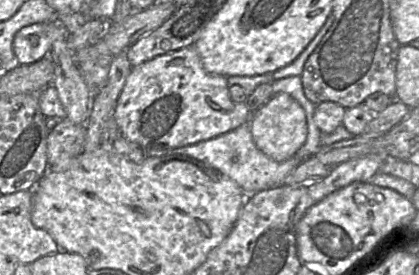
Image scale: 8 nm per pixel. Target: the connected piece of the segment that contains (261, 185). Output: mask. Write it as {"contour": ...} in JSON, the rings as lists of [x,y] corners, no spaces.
{"contour":[[[261,74],[256,76],[230,76],[227,77],[227,79],[229,86],[241,86],[244,89],[247,98],[253,93],[258,85],[272,83],[271,96],[278,93],[287,93],[301,105],[307,120],[307,138],[302,147],[290,159],[283,162],[276,162],[258,149],[253,141],[250,127],[250,117],[238,128],[215,138],[177,149],[170,149],[162,145],[149,145],[144,148],[144,153],[150,157],[160,157],[169,154],[189,156],[204,162],[211,168],[214,168],[222,174],[227,175],[231,180],[235,181],[246,194],[249,195],[254,195],[257,192],[278,188],[284,185],[286,177],[304,160],[315,155],[318,149],[321,147],[321,131],[318,129],[314,121],[314,111],[316,105],[305,96],[301,77],[290,76],[287,78],[274,80],[272,74]]]}

